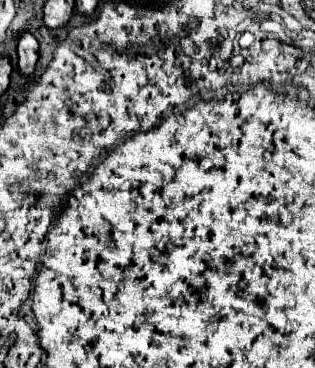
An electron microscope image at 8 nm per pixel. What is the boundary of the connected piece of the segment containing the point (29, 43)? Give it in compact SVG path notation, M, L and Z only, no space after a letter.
M30 31L18 35L18 67L22 75L30 75L38 61L38 41Z

